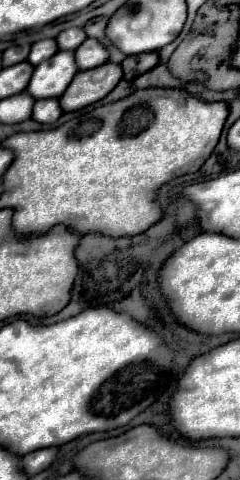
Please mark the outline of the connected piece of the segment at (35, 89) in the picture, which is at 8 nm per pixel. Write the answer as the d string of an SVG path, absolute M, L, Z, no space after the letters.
M59 51L49 61L43 61L35 67L35 73L29 81L27 91L35 99L47 99L47 97L61 97L73 77L77 75L75 67L75 53L71 51Z

